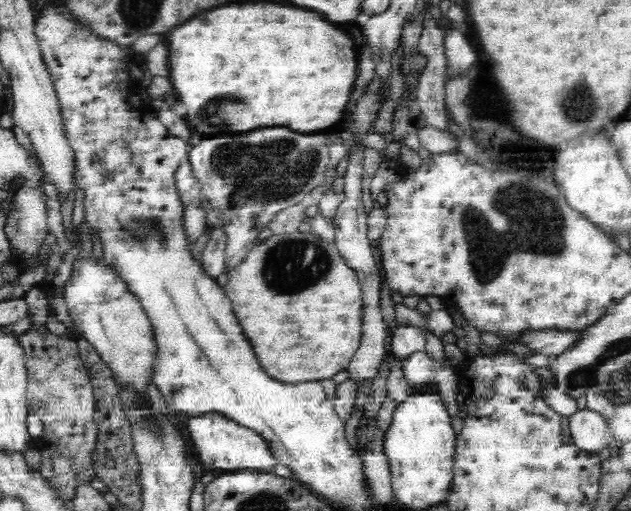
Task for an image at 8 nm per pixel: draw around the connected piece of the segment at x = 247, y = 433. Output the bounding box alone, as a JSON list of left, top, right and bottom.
[188,414,277,472]

